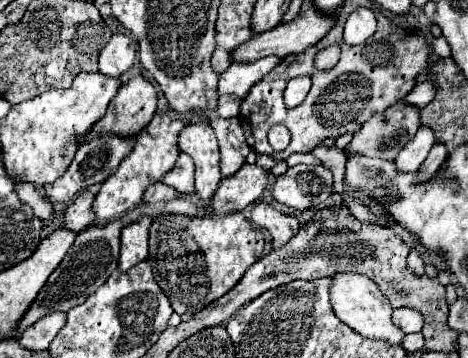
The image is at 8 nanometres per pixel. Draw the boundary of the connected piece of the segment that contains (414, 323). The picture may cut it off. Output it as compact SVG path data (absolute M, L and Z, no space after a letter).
M398 308L392 312L392 322L404 332L420 332L422 330L422 324L424 324L424 316L416 310L410 310L410 308Z

